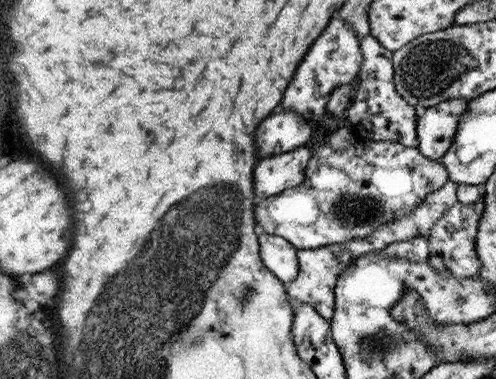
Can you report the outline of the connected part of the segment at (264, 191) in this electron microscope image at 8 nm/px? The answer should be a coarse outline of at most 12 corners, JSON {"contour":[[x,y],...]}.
{"contour":[[300,146],[255,169],[256,201],[306,180],[313,151]]}

